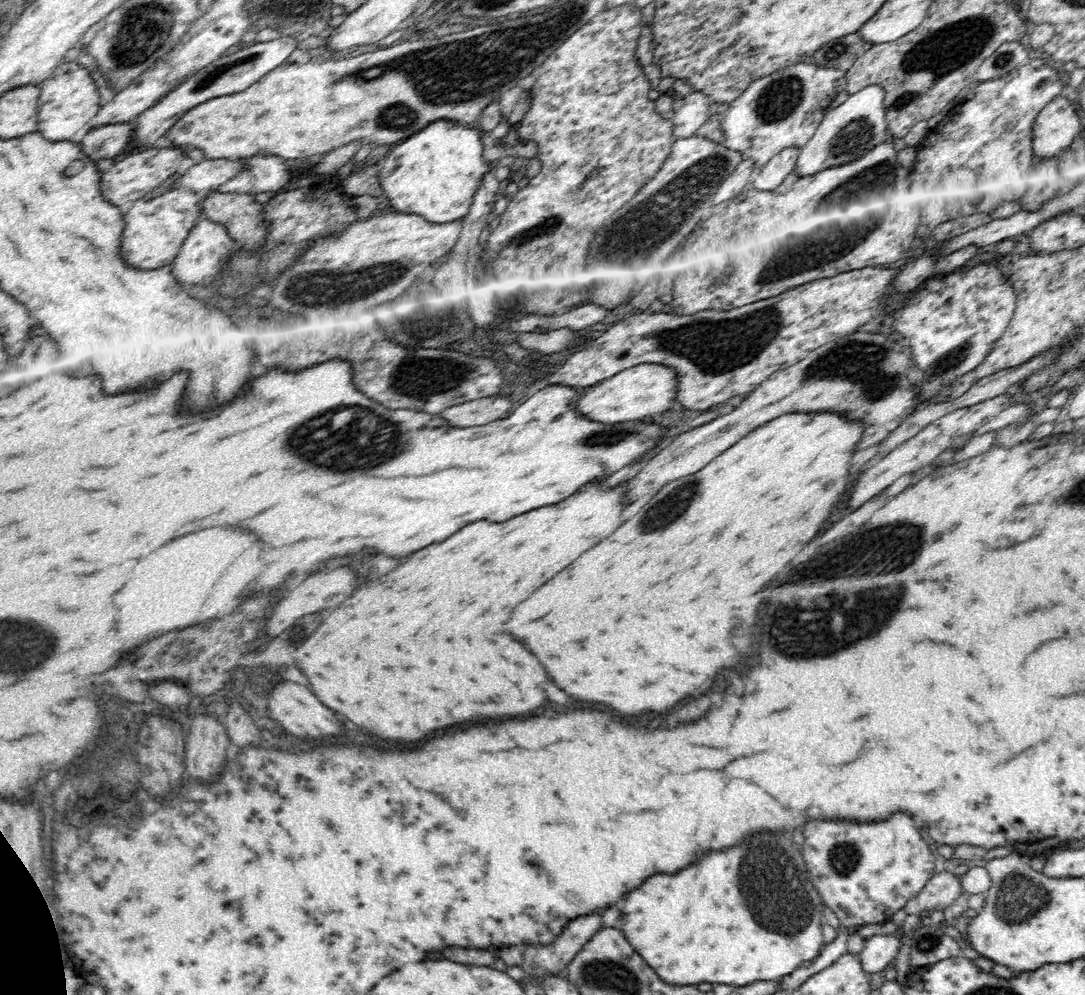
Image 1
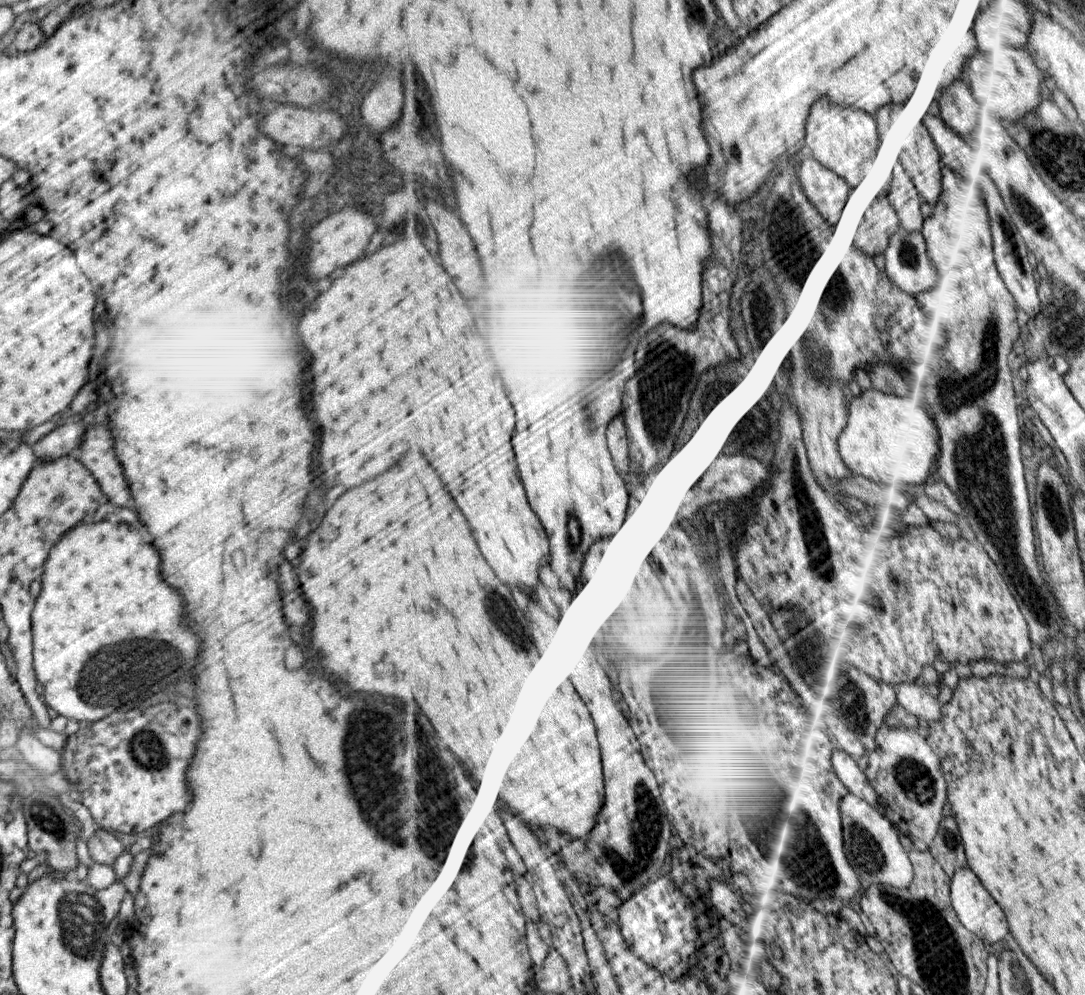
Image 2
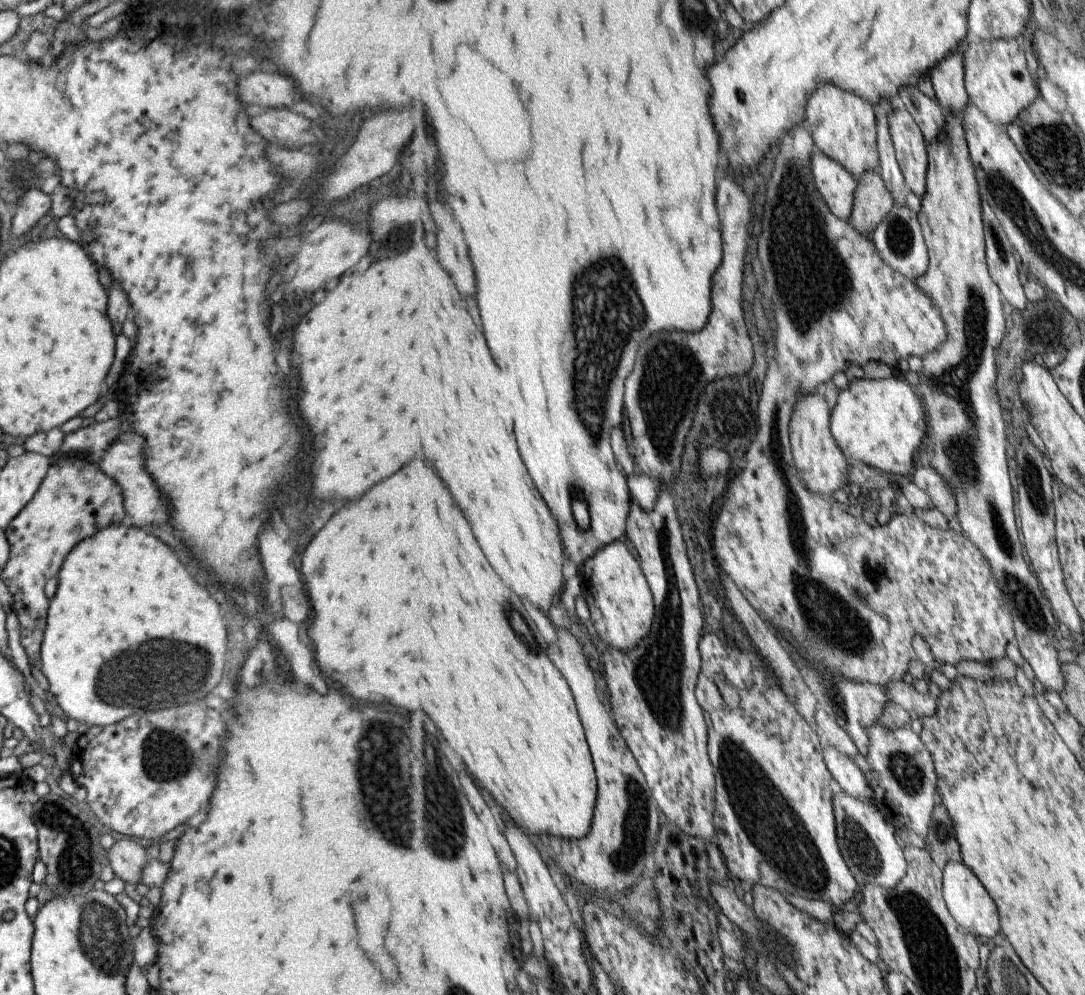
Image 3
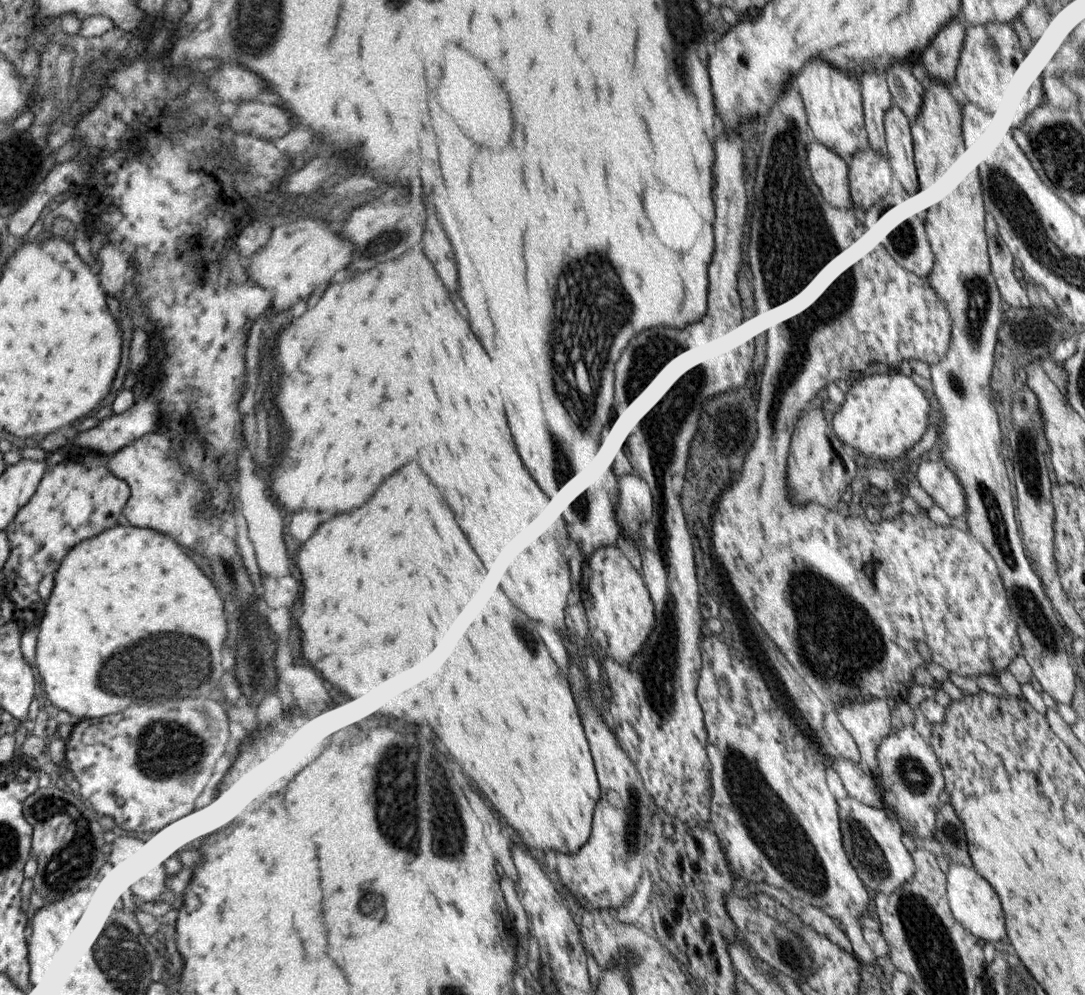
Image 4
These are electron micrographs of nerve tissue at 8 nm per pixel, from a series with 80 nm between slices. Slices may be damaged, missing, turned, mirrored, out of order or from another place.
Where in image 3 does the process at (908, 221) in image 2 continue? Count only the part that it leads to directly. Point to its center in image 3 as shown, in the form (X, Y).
(891, 170)

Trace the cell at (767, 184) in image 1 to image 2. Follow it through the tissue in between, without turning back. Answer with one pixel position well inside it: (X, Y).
(850, 772)

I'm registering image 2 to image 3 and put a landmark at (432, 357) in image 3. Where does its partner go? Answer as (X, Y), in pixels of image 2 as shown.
(427, 359)

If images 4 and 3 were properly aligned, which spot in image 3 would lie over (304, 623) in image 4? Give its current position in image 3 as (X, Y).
(310, 629)

